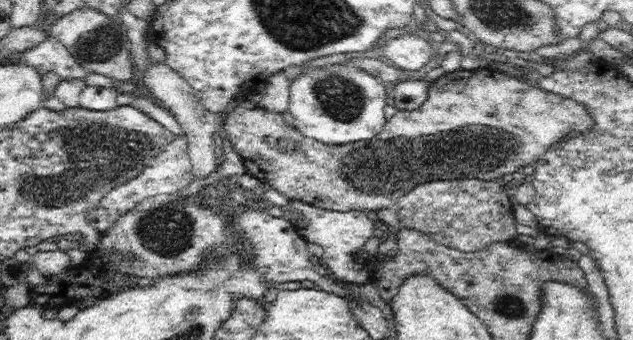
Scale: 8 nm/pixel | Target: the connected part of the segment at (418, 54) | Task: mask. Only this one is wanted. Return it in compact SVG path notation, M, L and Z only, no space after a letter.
M405 32L381 47L383 58L404 70L417 71L433 57L435 45L417 32Z

